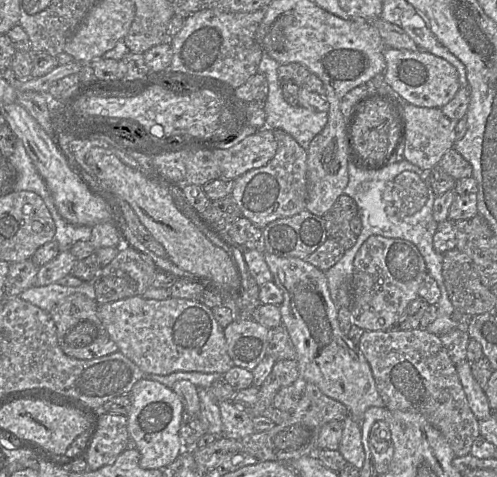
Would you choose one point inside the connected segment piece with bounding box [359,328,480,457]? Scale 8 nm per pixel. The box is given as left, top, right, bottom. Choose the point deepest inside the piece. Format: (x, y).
(412, 371)

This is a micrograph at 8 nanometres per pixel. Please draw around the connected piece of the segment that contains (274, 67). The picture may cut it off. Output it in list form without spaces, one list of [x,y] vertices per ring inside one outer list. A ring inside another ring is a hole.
[[[263,53],[258,73],[267,79],[268,94],[264,100],[265,124],[262,129],[282,129],[307,151],[311,140],[327,124],[328,112],[288,104],[282,95],[278,79],[279,66],[275,59]]]

